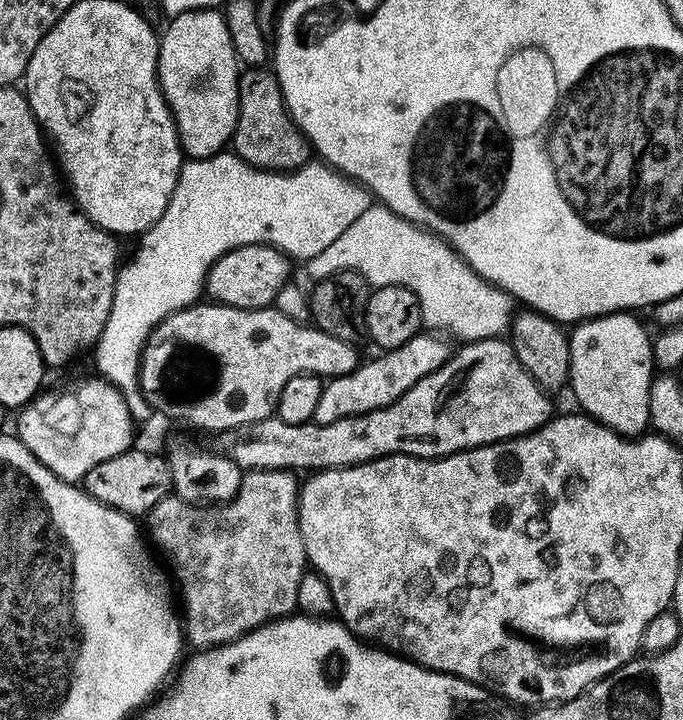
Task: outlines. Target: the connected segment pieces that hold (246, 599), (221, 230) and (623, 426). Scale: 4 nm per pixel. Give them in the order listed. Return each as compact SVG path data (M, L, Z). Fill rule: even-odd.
M254 468L241 475L236 497L219 506L187 504L181 496L170 494L148 511L146 536L168 559L170 572L172 567L175 587L176 584L180 587L180 596L184 599L182 624L186 629L186 640L193 649L228 644L271 620L297 611L298 582L304 577L308 555L296 513L301 485L296 476L295 471L287 468Z
M225 150L201 160L189 159L180 165L178 182L170 194L170 202L160 218L139 237L140 249L128 265L116 273L114 302L110 318L94 345L96 368L101 377L109 380L117 390L125 394L137 391L132 382L116 380L114 376L128 376L128 372L140 372L140 355L148 336L170 314L180 308L190 308L201 299L206 288L208 269L219 258L247 244L268 244L289 257L297 256L307 262L311 256L322 254L334 238L362 214L370 203L370 196L355 180L323 162L309 162L295 172L266 172L248 164L240 156Z
M613 312L581 321L568 336L568 382L580 404L579 409L629 438L643 435L649 427L649 388L656 370L651 335L648 336L645 328L633 316L630 312Z

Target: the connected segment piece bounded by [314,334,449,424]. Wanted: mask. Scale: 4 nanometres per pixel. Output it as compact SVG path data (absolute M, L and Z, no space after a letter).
M421 334L410 338L410 342L402 346L381 351L376 354L380 356L374 357L373 360L365 359L360 367L350 374L331 377L322 390L322 398L318 398L315 423L338 422L338 418L360 416L394 403L423 376L449 363L447 343L449 344L449 341L443 335Z

